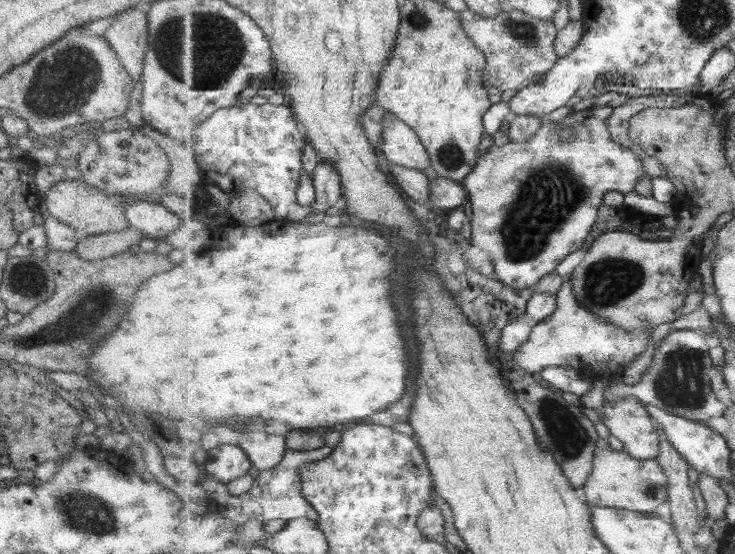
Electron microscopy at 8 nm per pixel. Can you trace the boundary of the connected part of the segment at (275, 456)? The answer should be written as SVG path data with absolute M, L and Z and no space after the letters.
M261 427L245 429L240 433L238 443L250 457L255 469L268 471L279 466L289 449L286 435L273 435Z

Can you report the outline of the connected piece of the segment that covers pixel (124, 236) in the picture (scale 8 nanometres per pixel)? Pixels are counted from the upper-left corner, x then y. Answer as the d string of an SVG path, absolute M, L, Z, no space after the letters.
M127 227L122 232L91 235L80 237L74 249L78 258L93 261L110 256L110 253L119 254L121 250L127 250L133 244L137 244L141 233Z

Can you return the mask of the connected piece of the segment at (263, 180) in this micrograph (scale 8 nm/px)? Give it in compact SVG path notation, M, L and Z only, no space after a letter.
M265 103L221 108L197 127L195 155L203 178L231 195L251 188L263 195L279 219L299 222L313 216L313 204L297 204L297 186L304 170L306 136L292 106Z

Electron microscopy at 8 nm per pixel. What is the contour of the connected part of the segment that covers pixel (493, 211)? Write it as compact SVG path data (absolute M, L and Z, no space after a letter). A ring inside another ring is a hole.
M611 106L589 107L571 112L560 122L544 119L541 128L528 141L493 145L478 158L474 171L463 182L473 208L471 245L489 254L497 280L515 289L537 286L569 254L583 249L607 192L633 192L639 179L648 176L645 162L635 152L613 142L607 124L613 112ZM567 127L575 129L575 138L571 142L563 142L561 137L561 131Z

